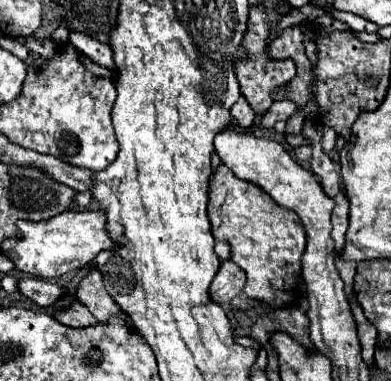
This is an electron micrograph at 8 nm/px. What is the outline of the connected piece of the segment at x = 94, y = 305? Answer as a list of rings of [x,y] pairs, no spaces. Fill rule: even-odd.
[[[97,269],[89,271],[85,275],[85,279],[81,281],[79,285],[79,291],[77,291],[77,299],[101,321],[101,323],[107,323],[109,317],[117,315],[121,319],[125,319],[127,327],[133,329],[131,321],[127,321],[127,315],[119,309],[119,305],[115,305],[115,301],[111,299],[111,295],[105,291],[103,287],[103,277]]]

